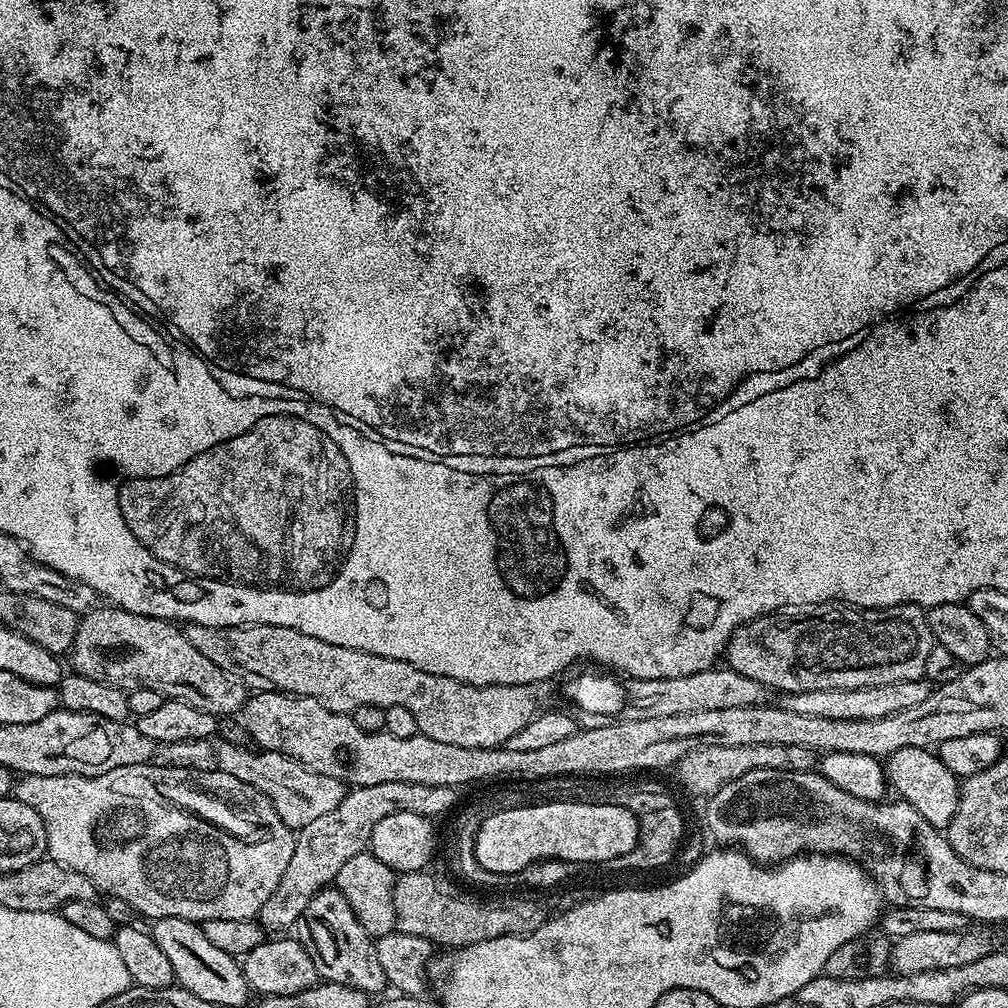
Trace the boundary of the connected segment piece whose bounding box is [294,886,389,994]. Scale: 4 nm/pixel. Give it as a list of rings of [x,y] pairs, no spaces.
[[[326,887],[310,898],[310,906],[306,906],[306,910],[302,910],[302,918],[298,918],[294,936],[306,954],[310,954],[321,981],[369,994],[389,987],[386,973],[378,962],[376,940],[365,930],[362,922],[358,922],[354,910],[350,910],[350,902],[346,902],[339,888]]]

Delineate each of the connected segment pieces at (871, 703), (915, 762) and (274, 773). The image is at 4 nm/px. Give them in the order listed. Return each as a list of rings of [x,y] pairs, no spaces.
[[[921,678],[910,682],[890,682],[886,686],[870,686],[854,690],[810,690],[809,692],[794,692],[785,695],[782,707],[792,710],[794,714],[808,714],[813,718],[870,720],[898,714],[898,710],[910,710],[910,706],[918,706],[921,702],[926,702],[932,689],[933,685]]]
[[[906,746],[902,750],[894,750],[886,758],[886,775],[889,785],[894,789],[903,803],[914,806],[922,818],[937,830],[947,829],[954,818],[954,810],[958,799],[958,778],[940,761],[939,755],[928,748]]]
[[[217,734],[210,738],[198,738],[194,742],[170,742],[161,744],[156,749],[154,764],[157,769],[164,766],[174,768],[188,767],[194,770],[218,770],[234,774],[243,782],[248,782],[254,789],[260,790],[270,798],[277,810],[278,818],[291,830],[310,826],[322,814],[330,814],[338,802],[342,802],[346,791],[344,781],[318,774],[313,768],[307,768],[297,760],[282,755],[280,752],[265,752],[255,747],[243,748],[240,744],[231,744]]]

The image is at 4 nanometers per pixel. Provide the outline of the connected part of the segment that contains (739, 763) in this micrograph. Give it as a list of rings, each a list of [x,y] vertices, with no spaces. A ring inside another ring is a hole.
[[[759,744],[758,746],[710,746],[709,748],[697,748],[694,752],[687,752],[681,758],[678,771],[680,780],[688,792],[696,796],[707,798],[722,790],[726,782],[734,782],[734,778],[742,778],[750,770],[786,770],[787,772],[811,772],[817,767],[818,753],[806,746],[774,746],[773,744]]]

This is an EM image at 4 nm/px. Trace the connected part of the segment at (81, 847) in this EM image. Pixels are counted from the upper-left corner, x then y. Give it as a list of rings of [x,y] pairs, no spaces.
[[[135,764],[134,766],[118,766],[118,770],[110,770],[106,774],[97,776],[21,775],[14,788],[14,796],[15,799],[26,802],[26,806],[30,806],[30,810],[38,810],[38,818],[42,818],[42,822],[46,826],[47,859],[58,862],[78,874],[86,874],[86,878],[90,878],[90,882],[94,882],[94,886],[105,897],[122,898],[122,902],[129,904],[141,917],[149,916],[149,921],[155,922],[162,918],[182,918],[183,920],[203,922],[218,918],[251,920],[259,917],[262,902],[266,902],[266,898],[270,898],[270,894],[274,894],[278,882],[282,882],[282,874],[286,874],[286,865],[290,863],[290,854],[296,844],[284,844],[284,840],[280,840],[280,844],[265,844],[262,838],[249,842],[247,839],[228,835],[218,826],[212,825],[210,821],[203,820],[202,817],[162,798],[156,789],[157,781],[148,777],[144,771],[146,771],[145,765]]]

